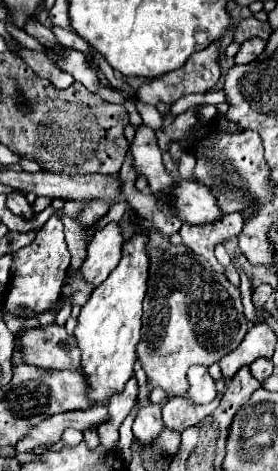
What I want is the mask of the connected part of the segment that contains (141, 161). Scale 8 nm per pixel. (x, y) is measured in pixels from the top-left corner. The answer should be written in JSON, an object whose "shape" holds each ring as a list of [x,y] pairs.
{"shape":[[[141,125],[135,133],[135,139],[129,147],[135,167],[139,175],[145,175],[149,179],[149,187],[153,191],[169,191],[175,185],[175,179],[165,171],[161,151],[157,147],[157,139],[153,129]]]}

